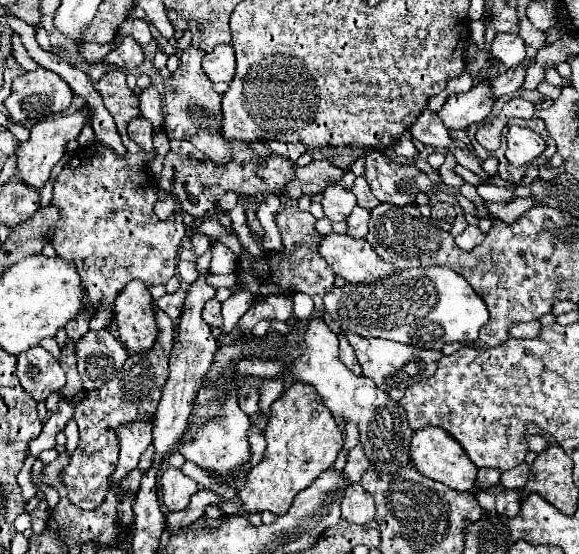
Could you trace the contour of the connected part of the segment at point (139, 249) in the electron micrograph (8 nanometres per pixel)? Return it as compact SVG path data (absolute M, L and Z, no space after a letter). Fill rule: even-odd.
M119 68L109 70L97 84L105 108L113 116L127 156L117 156L103 144L91 144L73 154L63 168L59 180L55 180L53 204L61 208L61 220L57 222L51 244L59 258L77 262L81 282L85 284L85 306L113 304L123 286L135 278L151 284L167 284L175 276L179 246L185 236L185 224L181 214L173 214L167 220L159 220L153 214L157 182L147 174L147 162L155 152L141 150L129 136L127 124L139 116L139 100L125 84L125 72Z

